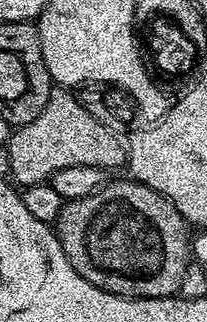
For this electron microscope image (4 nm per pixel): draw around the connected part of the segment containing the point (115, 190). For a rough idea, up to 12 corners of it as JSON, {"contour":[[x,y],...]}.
{"contour":[[110,179],[55,231],[87,282],[176,296],[190,229],[165,196]]}

